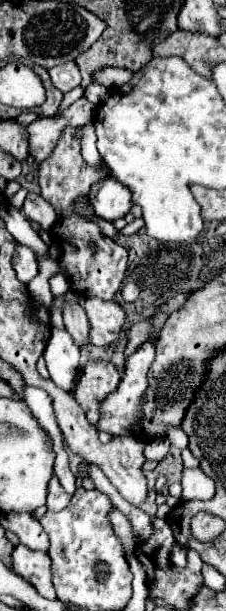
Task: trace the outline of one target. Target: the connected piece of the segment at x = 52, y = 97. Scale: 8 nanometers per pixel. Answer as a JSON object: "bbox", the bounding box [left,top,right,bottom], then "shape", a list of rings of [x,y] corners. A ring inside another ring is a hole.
{"bbox":[26,59,63,117],"shape":[[[26,59],[26,64],[31,68],[34,68],[34,71],[41,78],[42,83],[46,89],[46,101],[40,107],[35,109],[35,112],[43,112],[43,115],[40,117],[53,117],[61,104],[63,93],[57,89],[51,82],[48,71],[35,63],[32,63],[32,59]]]}

